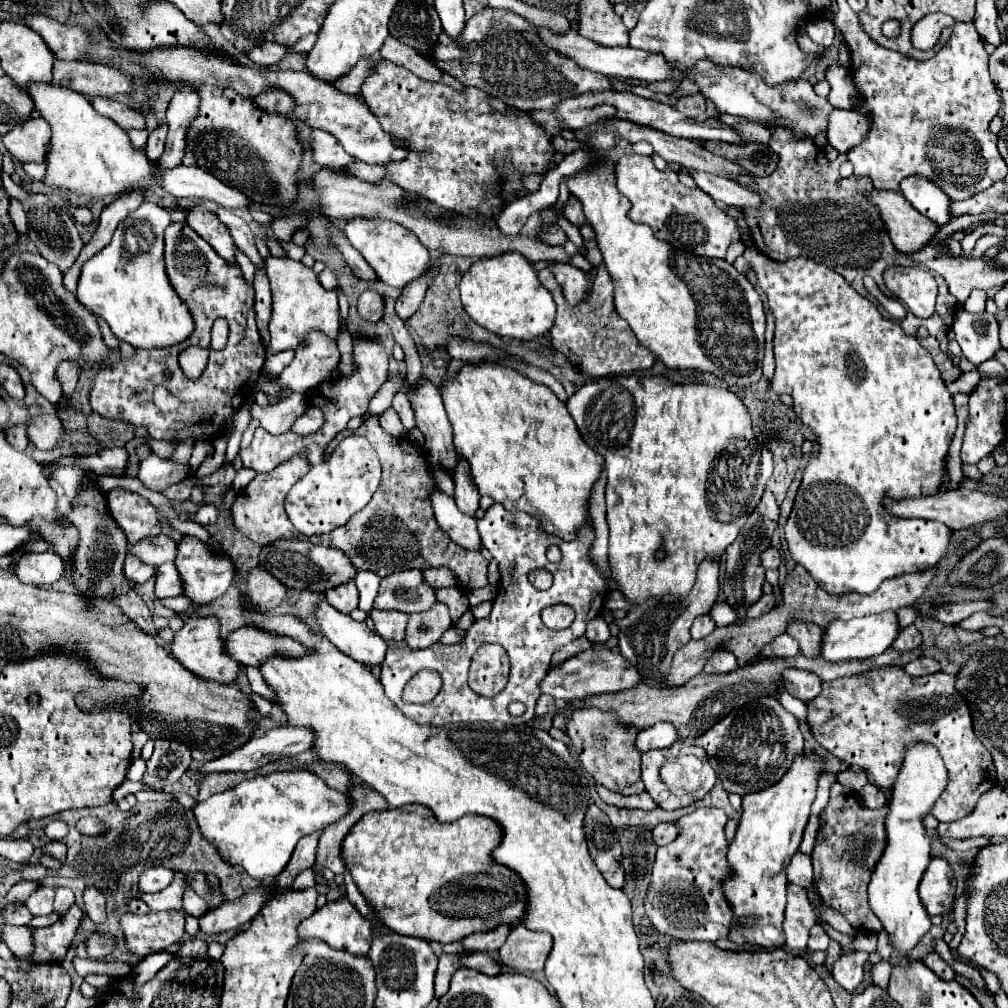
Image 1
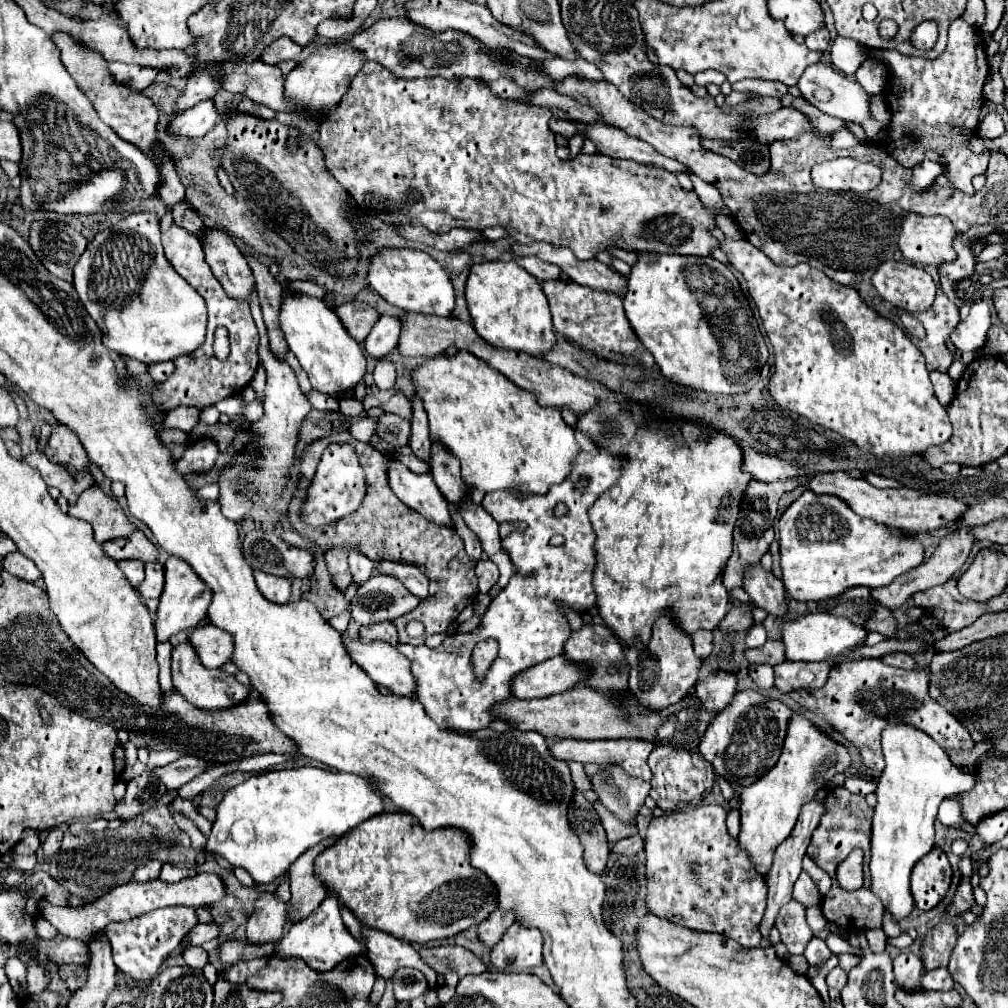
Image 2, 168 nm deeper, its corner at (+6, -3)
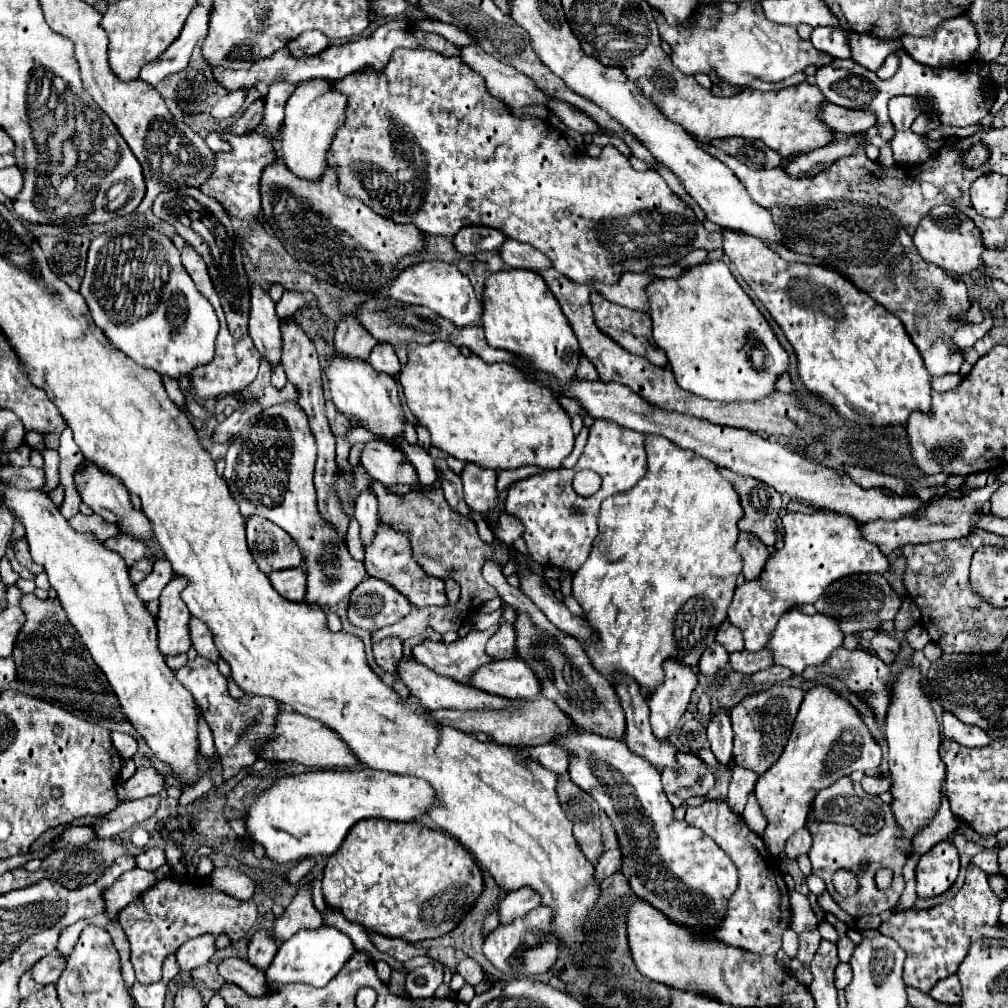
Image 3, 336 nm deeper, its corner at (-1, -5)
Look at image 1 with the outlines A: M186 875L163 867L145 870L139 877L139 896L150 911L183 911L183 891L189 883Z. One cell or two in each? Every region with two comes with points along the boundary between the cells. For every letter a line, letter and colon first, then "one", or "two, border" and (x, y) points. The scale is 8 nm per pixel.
A: two, border (174, 872), (172, 880), (163, 889), (155, 892), (140, 893)

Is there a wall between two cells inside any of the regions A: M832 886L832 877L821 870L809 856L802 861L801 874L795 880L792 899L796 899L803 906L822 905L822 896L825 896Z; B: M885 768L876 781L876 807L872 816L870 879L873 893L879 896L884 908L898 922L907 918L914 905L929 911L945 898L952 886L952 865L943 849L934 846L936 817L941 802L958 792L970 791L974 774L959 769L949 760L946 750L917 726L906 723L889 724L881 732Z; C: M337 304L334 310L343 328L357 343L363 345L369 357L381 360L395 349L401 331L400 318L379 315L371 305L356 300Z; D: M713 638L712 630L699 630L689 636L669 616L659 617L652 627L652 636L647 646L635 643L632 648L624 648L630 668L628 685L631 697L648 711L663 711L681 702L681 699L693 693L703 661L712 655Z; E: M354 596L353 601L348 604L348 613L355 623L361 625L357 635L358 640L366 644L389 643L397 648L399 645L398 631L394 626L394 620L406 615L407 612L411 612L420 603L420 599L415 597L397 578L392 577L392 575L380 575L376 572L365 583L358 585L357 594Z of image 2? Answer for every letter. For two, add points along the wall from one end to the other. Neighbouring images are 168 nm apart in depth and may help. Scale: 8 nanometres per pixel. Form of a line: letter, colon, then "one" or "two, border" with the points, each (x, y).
A: two, border (802, 870), (814, 882), (821, 896)
B: two, border (934, 846), (911, 869), (909, 887), (914, 904)
C: two, border (380, 315), (368, 332), (363, 344)
D: two, border (692, 636), (693, 653), (703, 660)
E: two, border (393, 622), (388, 620), (361, 626)

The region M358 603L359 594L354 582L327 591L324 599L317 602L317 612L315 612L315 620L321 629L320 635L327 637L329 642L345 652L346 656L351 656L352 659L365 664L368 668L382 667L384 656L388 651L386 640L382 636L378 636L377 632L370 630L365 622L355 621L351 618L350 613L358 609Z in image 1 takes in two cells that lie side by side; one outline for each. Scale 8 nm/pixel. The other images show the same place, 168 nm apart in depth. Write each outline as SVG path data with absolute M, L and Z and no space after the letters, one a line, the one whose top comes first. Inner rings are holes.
M354 582L343 584L342 587L327 591L324 599L331 604L332 608L342 612L344 615L350 615L352 611L358 609L359 594Z
M326 599L317 602L315 620L321 629L320 635L327 637L346 656L370 669L373 666L382 667L388 651L386 640L370 630L365 622L355 621L350 615L336 611Z

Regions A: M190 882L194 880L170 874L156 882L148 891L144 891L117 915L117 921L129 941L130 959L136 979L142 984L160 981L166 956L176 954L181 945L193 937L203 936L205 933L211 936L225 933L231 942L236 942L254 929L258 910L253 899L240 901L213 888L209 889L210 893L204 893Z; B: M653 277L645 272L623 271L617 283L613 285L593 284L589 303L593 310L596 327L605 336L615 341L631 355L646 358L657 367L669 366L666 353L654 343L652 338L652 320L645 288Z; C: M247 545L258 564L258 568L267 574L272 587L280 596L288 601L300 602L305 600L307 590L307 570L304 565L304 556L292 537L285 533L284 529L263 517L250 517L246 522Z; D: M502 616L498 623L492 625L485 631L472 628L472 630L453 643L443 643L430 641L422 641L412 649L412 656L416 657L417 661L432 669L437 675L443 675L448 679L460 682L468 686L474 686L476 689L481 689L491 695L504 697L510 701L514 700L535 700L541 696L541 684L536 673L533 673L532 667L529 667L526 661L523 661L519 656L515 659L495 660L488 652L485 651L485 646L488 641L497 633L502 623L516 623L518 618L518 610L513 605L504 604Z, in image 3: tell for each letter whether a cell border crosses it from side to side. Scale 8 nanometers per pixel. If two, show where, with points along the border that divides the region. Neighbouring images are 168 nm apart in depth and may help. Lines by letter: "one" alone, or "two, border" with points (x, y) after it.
A: one
B: two, border (592, 290), (596, 290), (608, 300), (622, 306), (648, 312)
C: two, border (301, 565), (293, 568), (283, 568), (267, 574)
D: two, border (494, 659), (492, 662), (484, 664), (474, 673), (470, 679), (472, 685)

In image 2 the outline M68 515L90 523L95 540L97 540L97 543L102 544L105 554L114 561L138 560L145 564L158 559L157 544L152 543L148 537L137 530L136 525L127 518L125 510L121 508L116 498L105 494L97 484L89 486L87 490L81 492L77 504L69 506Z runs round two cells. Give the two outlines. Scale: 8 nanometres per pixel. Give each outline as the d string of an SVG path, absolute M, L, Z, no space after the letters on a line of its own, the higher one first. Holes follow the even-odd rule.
M97 484L81 492L77 504L69 506L68 515L90 523L99 544L129 536L136 529L116 498L105 494Z
M135 529L131 535L113 539L102 544L105 554L114 561L138 560L143 564L156 561L159 551L157 544L152 543L141 531Z

